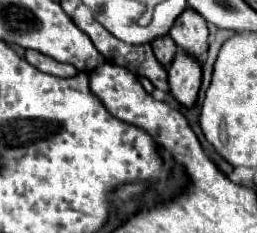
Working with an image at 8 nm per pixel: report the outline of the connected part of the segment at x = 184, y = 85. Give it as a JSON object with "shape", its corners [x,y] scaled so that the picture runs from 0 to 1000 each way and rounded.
{"shape":[[[696,223],[665,292],[650,292],[650,318],[658,318],[658,395],[681,412],[696,446],[712,446],[720,464],[743,464],[767,429],[767,395],[782,369],[774,266]]]}

